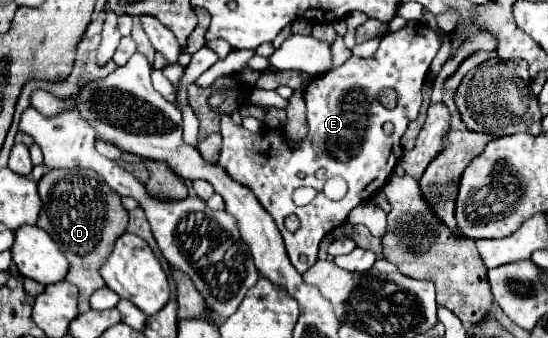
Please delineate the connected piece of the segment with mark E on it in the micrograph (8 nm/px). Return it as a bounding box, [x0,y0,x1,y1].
[219,23,441,273]

